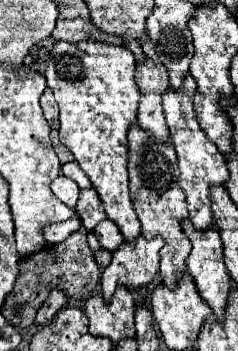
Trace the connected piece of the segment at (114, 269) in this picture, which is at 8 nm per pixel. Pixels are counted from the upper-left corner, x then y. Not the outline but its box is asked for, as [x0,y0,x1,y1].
[101,236,163,302]

